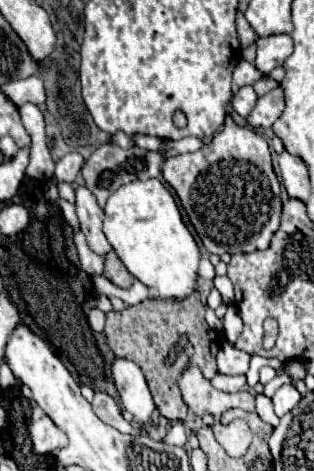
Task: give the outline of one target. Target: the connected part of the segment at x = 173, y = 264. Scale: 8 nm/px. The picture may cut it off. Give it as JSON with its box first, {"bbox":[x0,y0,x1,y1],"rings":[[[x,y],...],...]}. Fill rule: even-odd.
{"bbox":[103,179,199,301],"rings":[[[159,179],[133,181],[119,187],[107,199],[103,233],[127,271],[149,289],[155,289],[159,299],[183,301],[199,291],[199,245],[183,223],[175,197]]]}

